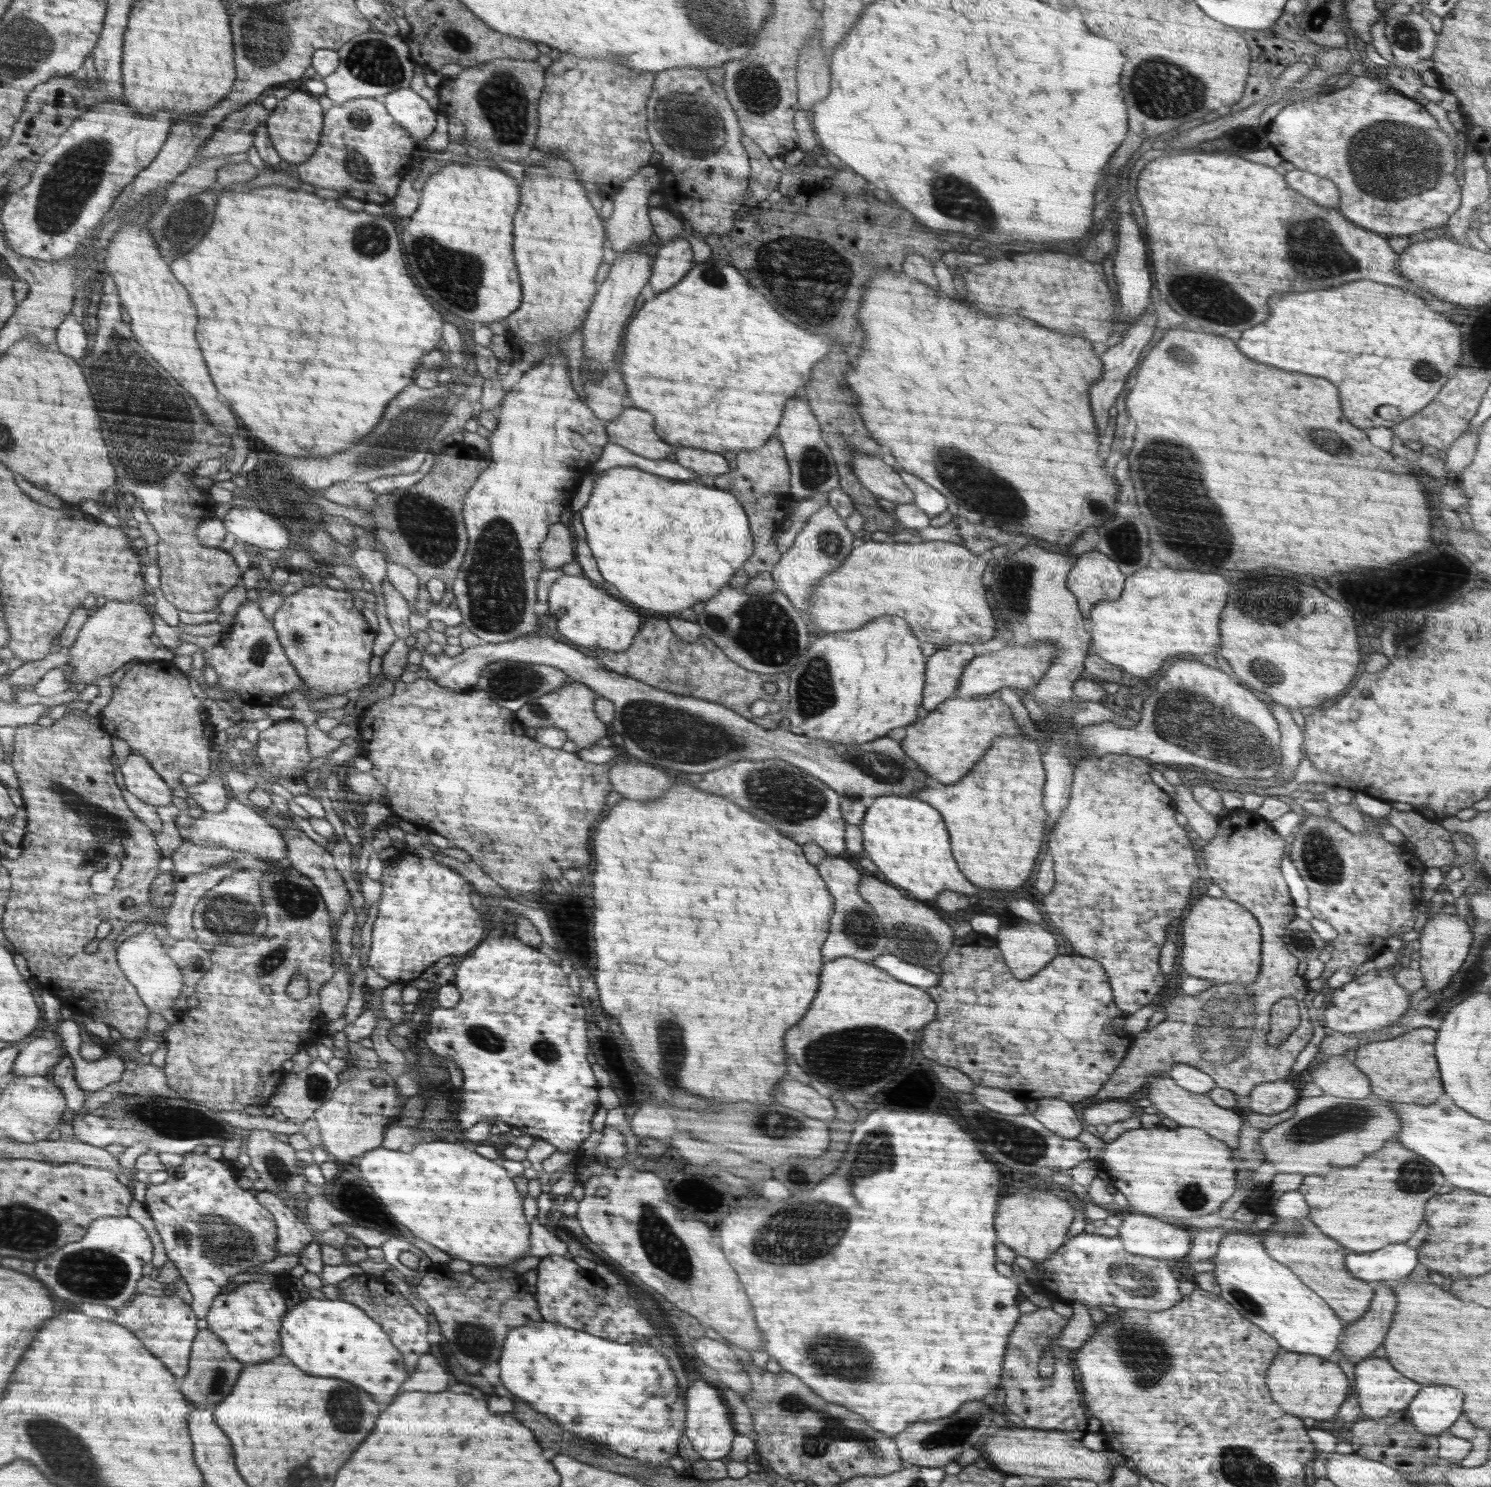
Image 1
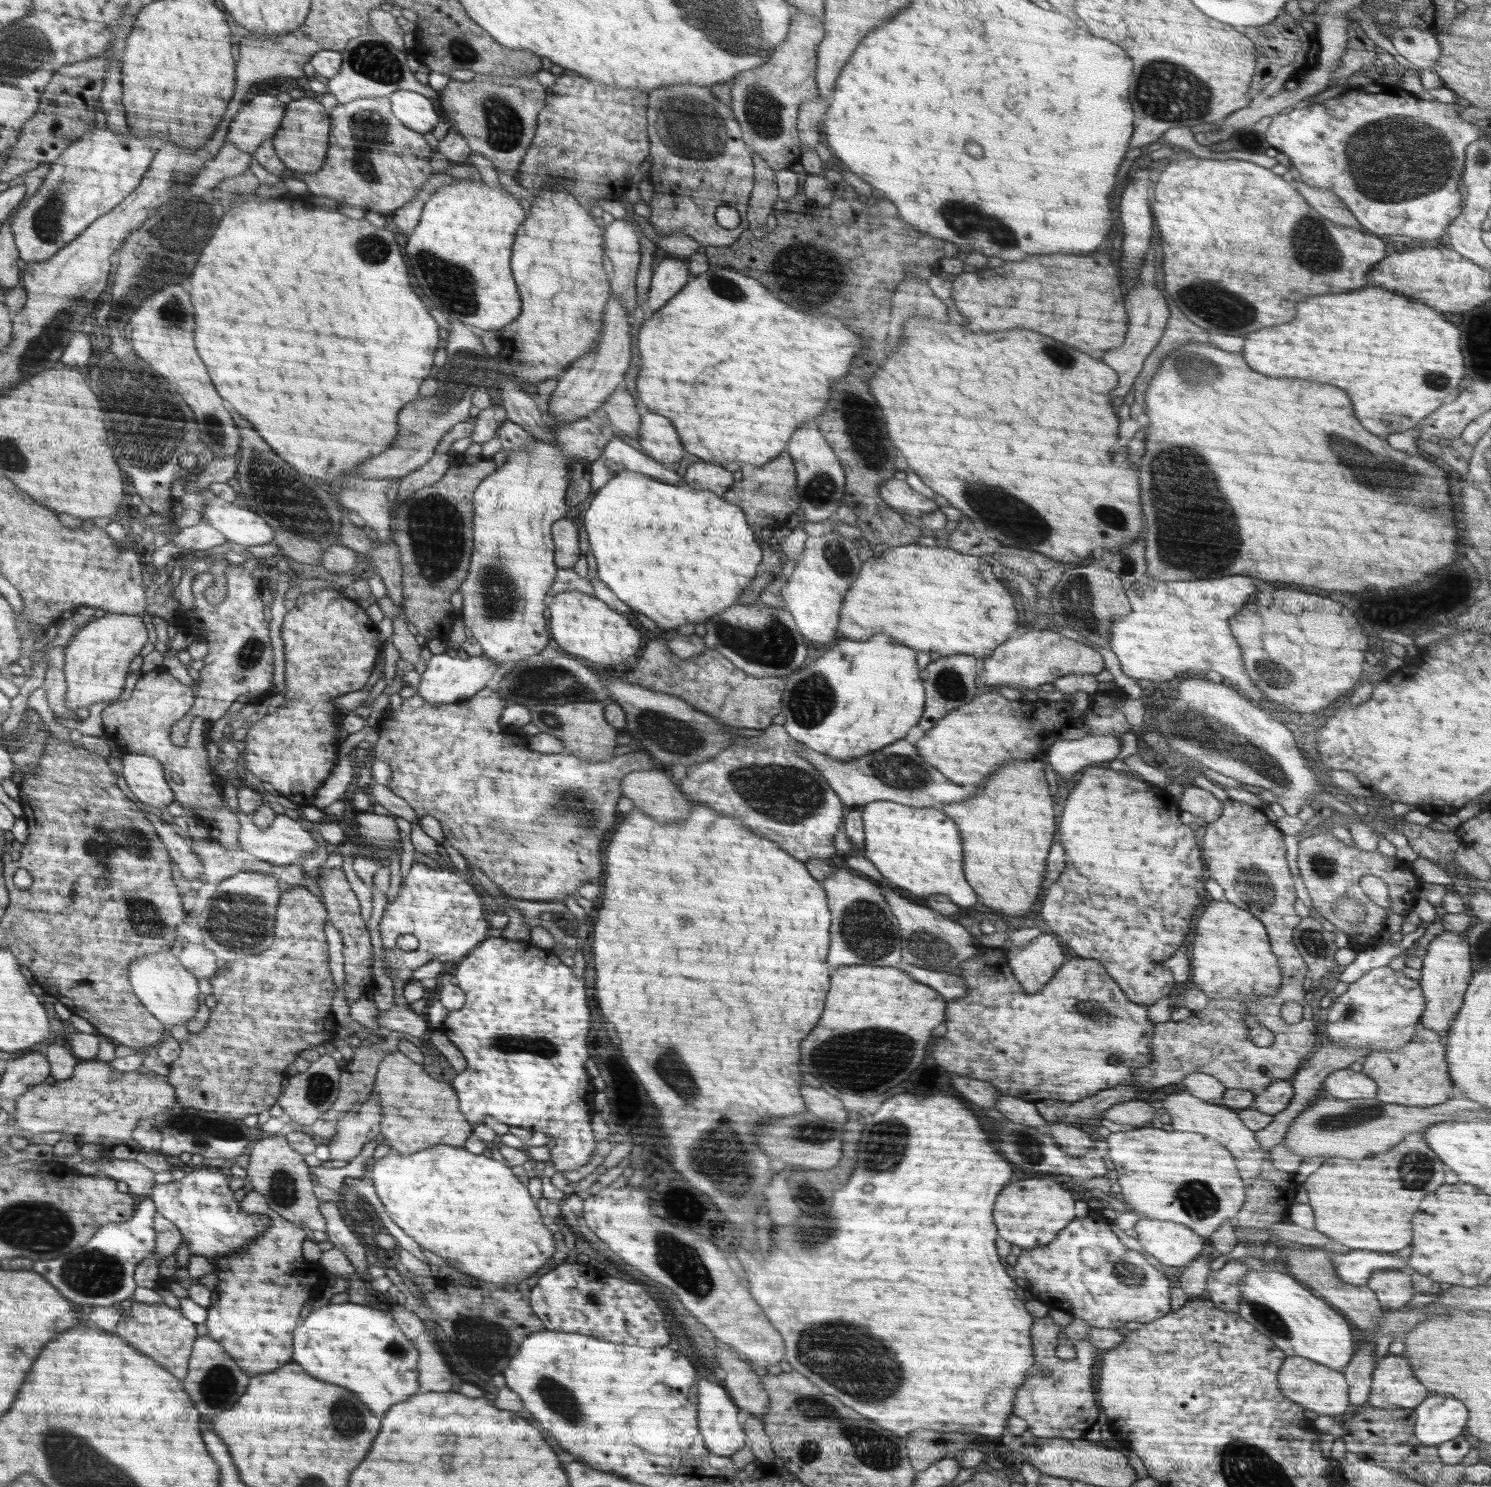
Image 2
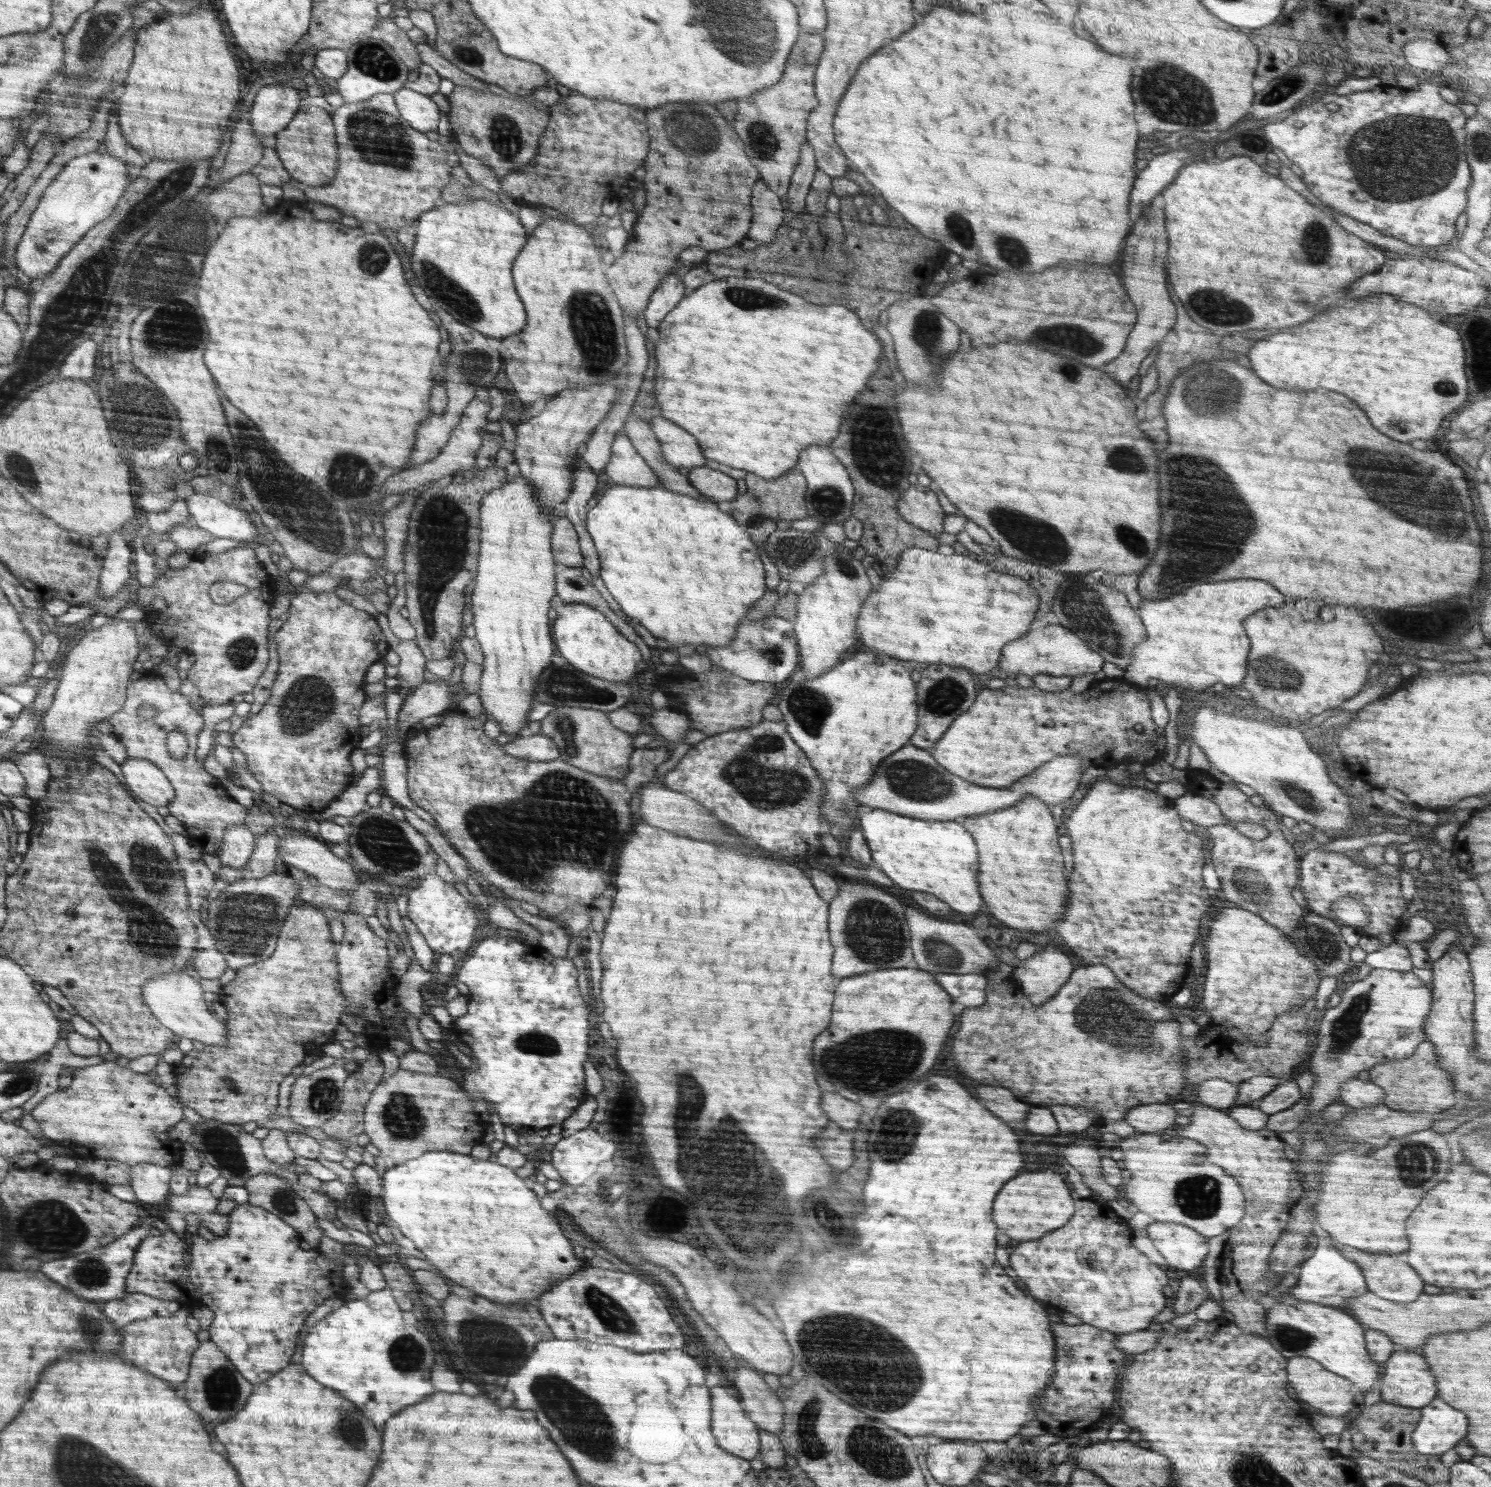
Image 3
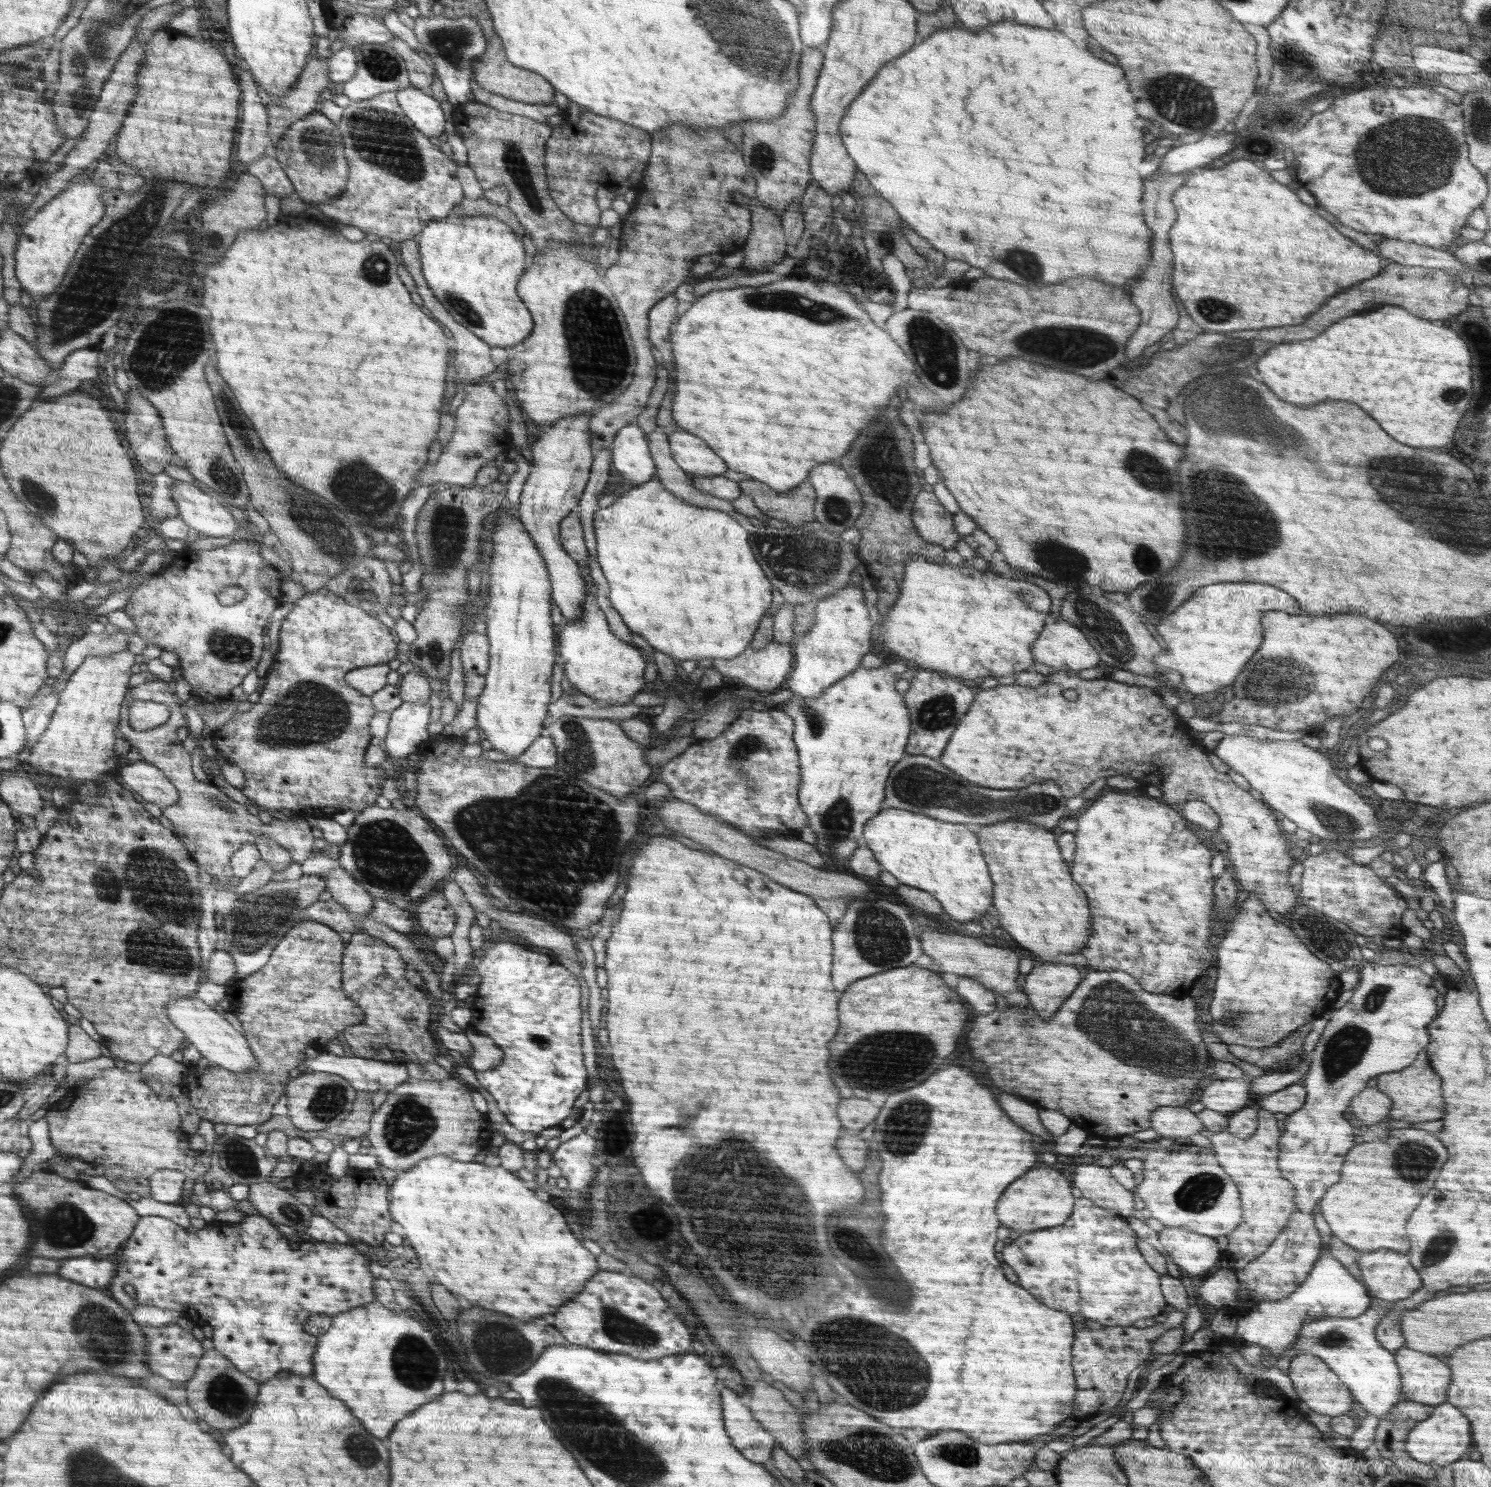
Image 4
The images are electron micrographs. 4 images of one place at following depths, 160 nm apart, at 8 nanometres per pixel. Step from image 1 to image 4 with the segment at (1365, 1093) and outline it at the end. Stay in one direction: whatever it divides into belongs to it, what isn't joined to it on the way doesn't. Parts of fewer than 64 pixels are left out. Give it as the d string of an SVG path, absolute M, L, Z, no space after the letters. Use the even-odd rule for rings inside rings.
M1364 1088L1361 1094L1350 1100L1352 1113L1362 1121L1364 1125L1378 1124L1389 1118L1392 1109L1392 1100L1377 1088Z

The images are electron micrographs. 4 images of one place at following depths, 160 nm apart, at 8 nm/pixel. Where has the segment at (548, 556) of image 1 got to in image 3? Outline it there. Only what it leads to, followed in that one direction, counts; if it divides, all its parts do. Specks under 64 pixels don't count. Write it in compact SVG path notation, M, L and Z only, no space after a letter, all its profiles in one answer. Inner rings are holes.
M563 516L556 519L553 530L553 551L560 564L582 567L583 556L573 524Z

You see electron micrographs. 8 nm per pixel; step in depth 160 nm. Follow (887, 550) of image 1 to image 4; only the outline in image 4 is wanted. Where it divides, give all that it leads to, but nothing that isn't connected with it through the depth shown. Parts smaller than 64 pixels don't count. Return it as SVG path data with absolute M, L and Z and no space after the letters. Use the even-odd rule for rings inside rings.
M915 555L905 564L903 584L894 607L888 611L888 615L880 616L882 621L878 636L884 640L884 646L902 660L916 662L916 668L948 673L972 683L975 678L999 678L1028 671L1034 665L1034 655L1029 649L1046 626L1044 621L1050 608L1048 593L1030 582L1008 580L1000 571L999 575L989 571L981 573L974 569L971 560L965 566L952 567Z

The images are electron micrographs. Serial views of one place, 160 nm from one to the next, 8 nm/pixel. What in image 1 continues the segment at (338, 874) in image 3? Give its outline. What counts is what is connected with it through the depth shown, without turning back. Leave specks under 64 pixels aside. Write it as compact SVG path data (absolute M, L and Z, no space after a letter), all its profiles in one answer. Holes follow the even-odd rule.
M234 796L227 800L224 812L205 812L198 818L190 817L182 811L176 817L178 832L184 841L191 840L201 847L226 847L233 851L248 852L254 857L284 861L287 856L287 844L283 834L274 828L262 815Z

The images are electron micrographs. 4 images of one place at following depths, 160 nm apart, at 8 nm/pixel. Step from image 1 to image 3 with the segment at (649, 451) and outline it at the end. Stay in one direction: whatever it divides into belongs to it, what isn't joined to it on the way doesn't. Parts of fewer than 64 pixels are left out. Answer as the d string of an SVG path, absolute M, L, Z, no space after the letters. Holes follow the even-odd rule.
M654 417L650 422L650 428L661 442L661 451L667 463L689 469L706 464L706 457L696 444L696 438L688 434L684 428L662 417Z

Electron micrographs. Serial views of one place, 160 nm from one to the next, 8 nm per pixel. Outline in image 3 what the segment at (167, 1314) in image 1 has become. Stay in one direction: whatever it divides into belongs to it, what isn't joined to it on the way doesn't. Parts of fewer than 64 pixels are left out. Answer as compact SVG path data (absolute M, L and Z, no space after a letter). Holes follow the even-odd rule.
M182 1307L168 1318L162 1316L141 1318L123 1326L121 1342L126 1342L126 1346L122 1346L124 1356L128 1356L136 1366L170 1382L172 1388L182 1384L188 1378L192 1356L199 1345L196 1334L186 1326L188 1314L190 1311Z

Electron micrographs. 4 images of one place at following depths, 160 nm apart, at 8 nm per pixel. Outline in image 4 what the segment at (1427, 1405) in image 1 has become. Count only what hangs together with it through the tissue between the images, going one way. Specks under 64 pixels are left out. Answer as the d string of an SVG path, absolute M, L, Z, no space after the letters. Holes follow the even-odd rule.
M1443 1402L1433 1408L1428 1418L1414 1425L1406 1435L1405 1449L1418 1462L1434 1466L1436 1469L1451 1465L1453 1462L1467 1457L1470 1444L1470 1422L1464 1414L1450 1404Z

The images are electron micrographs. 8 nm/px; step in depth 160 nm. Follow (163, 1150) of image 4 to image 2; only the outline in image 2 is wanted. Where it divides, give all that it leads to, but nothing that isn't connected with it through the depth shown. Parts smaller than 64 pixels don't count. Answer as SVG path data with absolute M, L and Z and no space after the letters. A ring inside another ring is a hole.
M90 1060L90 1061L79 1061L78 1066L73 1072L72 1078L68 1078L68 1080L50 1083L40 1083L36 1087L32 1087L30 1091L26 1091L22 1097L18 1097L18 1101L16 1101L14 1105L14 1110L12 1114L9 1114L10 1118L14 1118L16 1120L16 1126L21 1128L22 1130L28 1131L32 1134L40 1134L40 1132L63 1132L64 1139L75 1140L78 1145L82 1145L85 1143L100 1143L104 1150L108 1150L118 1145L126 1145L130 1146L132 1150L136 1149L139 1151L139 1146L132 1140L132 1132L134 1132L134 1128L136 1128L136 1124L144 1118L144 1120L148 1120L156 1115L160 1115L160 1113L168 1112L170 1109L174 1108L176 1105L176 1100L174 1100L174 1087L170 1086L170 1082L168 1082L167 1076L156 1075L154 1077L149 1076L148 1074L138 1073L138 1071L130 1071L130 1072L119 1072L113 1073L111 1071L111 1066L108 1063L102 1062L100 1060Z

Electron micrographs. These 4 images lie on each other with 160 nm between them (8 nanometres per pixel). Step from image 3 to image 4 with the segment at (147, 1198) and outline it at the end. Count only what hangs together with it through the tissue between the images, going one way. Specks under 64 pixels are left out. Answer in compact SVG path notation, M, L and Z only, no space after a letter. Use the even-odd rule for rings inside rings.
M164 1169L155 1172L150 1178L150 1194L161 1203L176 1203L182 1198L182 1185L185 1173L178 1170Z

